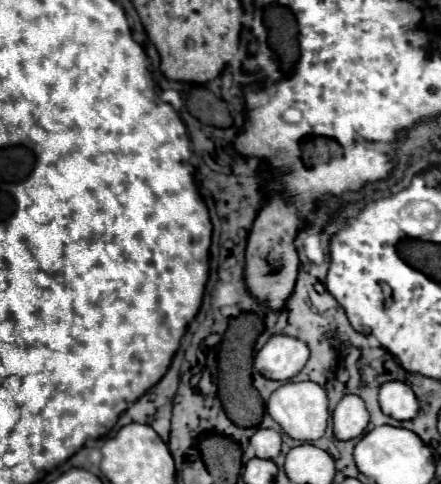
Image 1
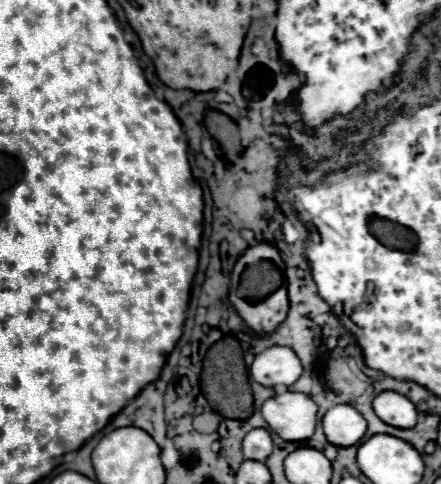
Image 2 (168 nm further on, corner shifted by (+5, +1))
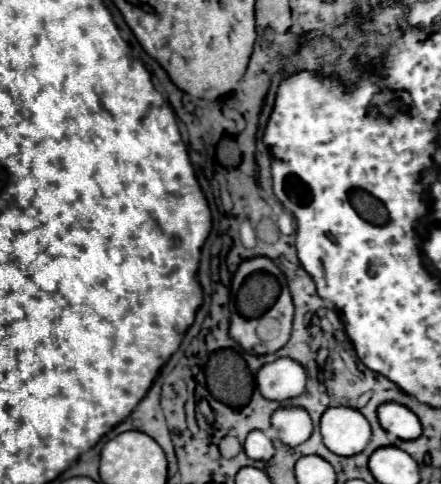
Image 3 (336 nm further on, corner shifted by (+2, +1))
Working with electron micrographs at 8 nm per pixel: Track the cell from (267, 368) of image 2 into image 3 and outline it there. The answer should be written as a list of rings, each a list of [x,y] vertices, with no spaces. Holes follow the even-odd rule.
[[[278,358],[260,368],[256,374],[256,388],[266,400],[290,400],[304,392],[306,372],[300,364],[288,358]]]

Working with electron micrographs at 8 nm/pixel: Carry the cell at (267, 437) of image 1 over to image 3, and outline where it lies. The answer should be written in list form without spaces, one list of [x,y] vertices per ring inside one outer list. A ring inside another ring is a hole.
[[[252,430],[244,442],[244,452],[252,460],[264,460],[266,462],[274,456],[274,446],[272,446],[272,440],[264,432]]]

